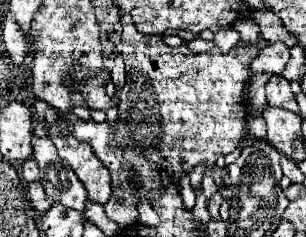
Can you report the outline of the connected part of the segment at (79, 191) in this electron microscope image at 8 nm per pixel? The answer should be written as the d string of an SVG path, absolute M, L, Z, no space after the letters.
M33 135L31 145L33 145L33 157L41 169L39 179L41 179L41 185L45 187L49 201L51 203L59 201L83 213L83 207L87 201L83 183L79 181L75 171L57 155L57 149L51 143L51 139L47 135L45 137Z

